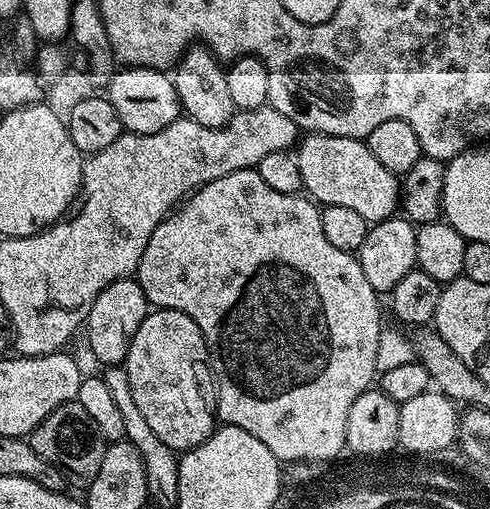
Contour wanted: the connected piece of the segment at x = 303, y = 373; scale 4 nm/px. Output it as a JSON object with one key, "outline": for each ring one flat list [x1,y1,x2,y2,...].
{"outline":[[258,168,238,169,229,175,221,175,221,179,213,179,200,185,178,208,160,221,153,235,149,235,145,255,141,255,137,280,152,306,181,311,189,315,189,319,193,319,197,327,201,327,217,386,217,417,222,424,249,431,249,435,261,439,261,443,265,443,265,447,269,447,269,451,273,451,273,455,283,463,328,463,339,452,347,449,345,427,349,423,349,407,357,403,357,395,372,388,377,377,377,347,381,336,379,320,383,317,379,310,381,297,371,286,369,279,365,279,365,271,361,271,358,256,340,251,338,247,333,247,333,243,329,243,325,230,321,228,320,206,310,197,299,193,273,191,273,187,269,187,269,183,261,179]]}

